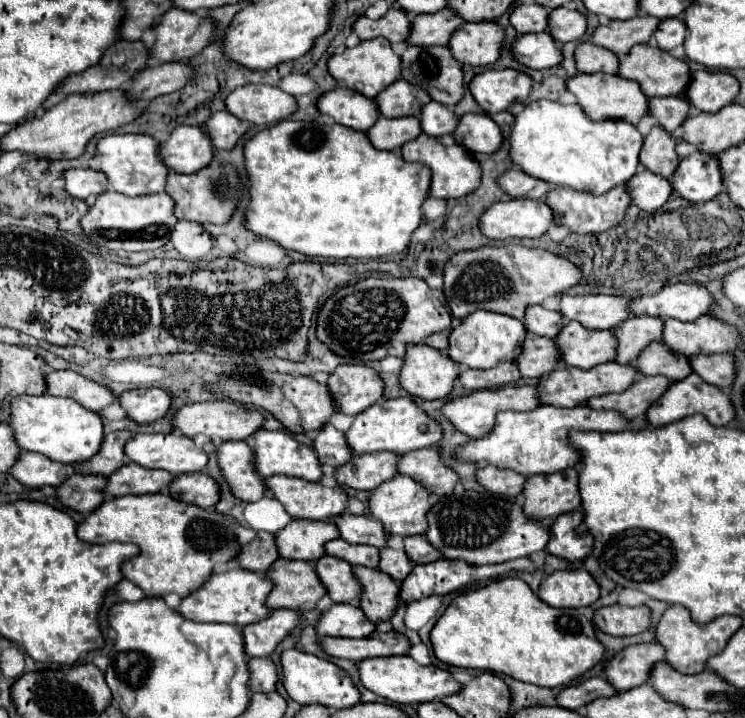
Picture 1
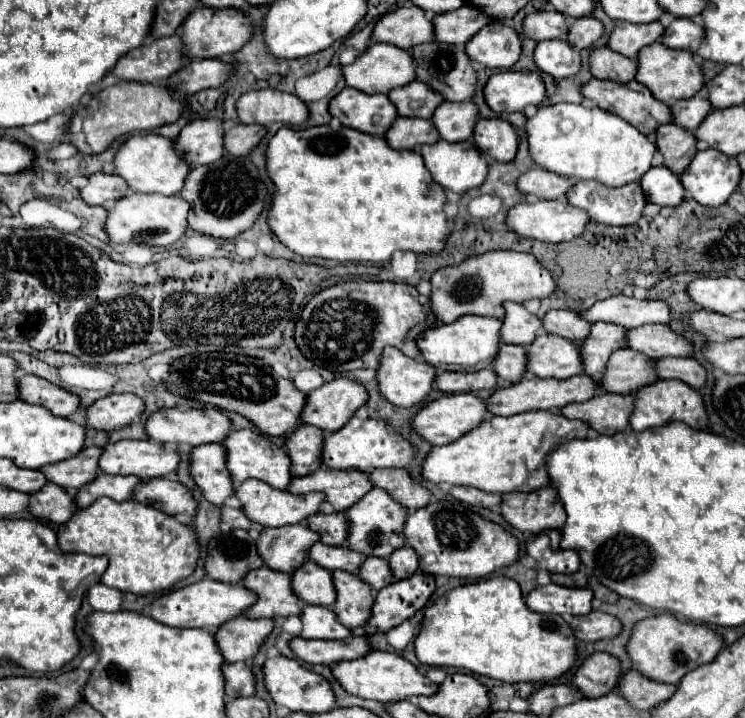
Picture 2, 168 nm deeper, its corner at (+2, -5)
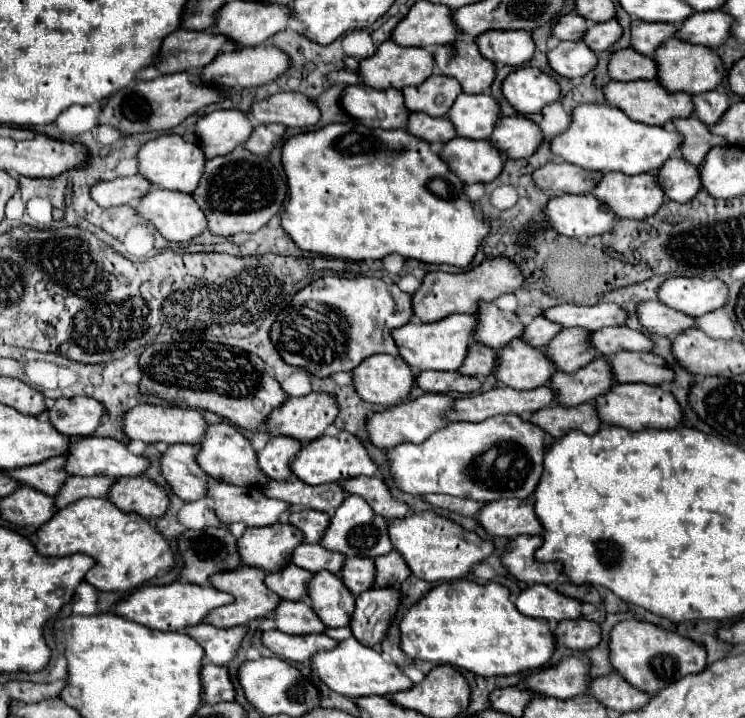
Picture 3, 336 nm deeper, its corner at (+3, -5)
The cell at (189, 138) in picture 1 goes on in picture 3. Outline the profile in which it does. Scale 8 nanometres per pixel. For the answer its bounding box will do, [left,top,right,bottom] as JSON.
[194,110,252,160]

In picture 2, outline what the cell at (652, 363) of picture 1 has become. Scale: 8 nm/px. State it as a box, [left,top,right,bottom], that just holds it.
[599,350,655,394]

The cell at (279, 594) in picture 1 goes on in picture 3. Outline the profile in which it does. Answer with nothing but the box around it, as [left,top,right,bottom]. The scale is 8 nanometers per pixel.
[206,566,280,628]

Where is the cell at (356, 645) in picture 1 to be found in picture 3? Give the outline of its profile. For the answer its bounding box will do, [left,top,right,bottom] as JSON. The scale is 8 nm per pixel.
[262,630,340,662]

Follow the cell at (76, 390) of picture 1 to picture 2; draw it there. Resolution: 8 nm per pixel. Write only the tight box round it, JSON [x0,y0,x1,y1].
[17,374,79,418]

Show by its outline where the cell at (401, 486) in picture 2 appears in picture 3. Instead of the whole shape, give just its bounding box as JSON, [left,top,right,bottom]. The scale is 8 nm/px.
[342,476,410,520]

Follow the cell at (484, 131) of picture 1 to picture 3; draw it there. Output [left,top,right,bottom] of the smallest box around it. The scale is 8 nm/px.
[488,114,542,160]

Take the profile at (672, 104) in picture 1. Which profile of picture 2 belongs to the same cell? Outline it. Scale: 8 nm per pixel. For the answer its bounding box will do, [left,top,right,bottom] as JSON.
[671,94,711,130]

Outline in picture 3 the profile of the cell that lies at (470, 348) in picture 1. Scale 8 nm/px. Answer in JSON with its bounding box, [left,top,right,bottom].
[392,314,478,370]

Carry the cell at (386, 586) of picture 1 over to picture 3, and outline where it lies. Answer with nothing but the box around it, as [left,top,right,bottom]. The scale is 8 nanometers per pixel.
[308,574,356,628]

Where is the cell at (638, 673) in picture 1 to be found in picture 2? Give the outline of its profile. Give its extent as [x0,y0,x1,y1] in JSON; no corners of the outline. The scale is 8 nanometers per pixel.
[571,652,621,698]

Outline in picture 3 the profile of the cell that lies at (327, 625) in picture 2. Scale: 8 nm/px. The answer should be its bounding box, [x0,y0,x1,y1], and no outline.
[274,600,326,634]

